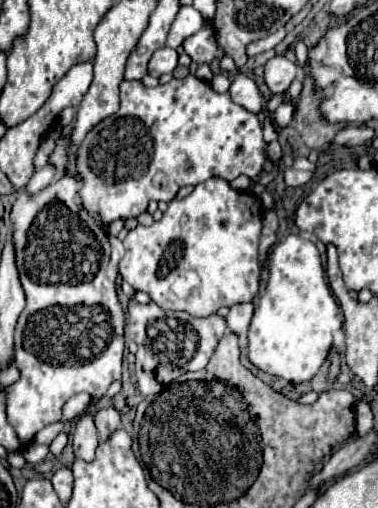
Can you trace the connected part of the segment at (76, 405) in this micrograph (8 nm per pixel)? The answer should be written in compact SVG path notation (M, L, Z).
M79 393L79 395L75 395L75 397L71 397L67 403L65 403L65 407L62 410L62 418L64 431L69 434L73 429L71 423L87 409L87 405L89 405L89 401L91 401L91 395L87 395L87 393Z

